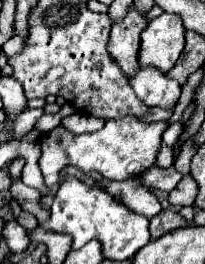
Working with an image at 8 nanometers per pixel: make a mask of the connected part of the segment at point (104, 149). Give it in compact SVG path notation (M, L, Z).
M132 116L108 120L104 128L96 132L86 132L86 134L72 134L64 130L64 126L58 126L52 132L42 134L42 148L40 148L42 154L40 154L38 166L52 194L56 192L56 176L64 166L74 166L82 174L98 172L102 178L108 178L108 180L128 180L156 164L156 154L162 144L160 136L166 130L166 126L168 122L146 124Z

